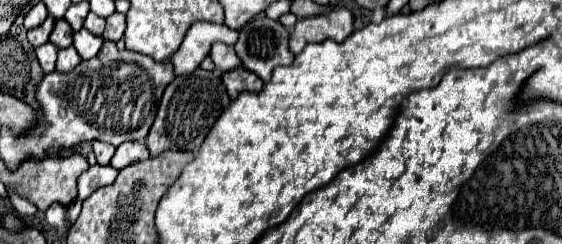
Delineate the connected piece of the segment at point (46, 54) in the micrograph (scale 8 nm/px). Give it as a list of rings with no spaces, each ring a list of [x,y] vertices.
[[[45,43],[41,47],[35,49],[35,55],[43,67],[45,73],[51,73],[55,71],[55,61],[57,61],[57,47],[53,43]]]

